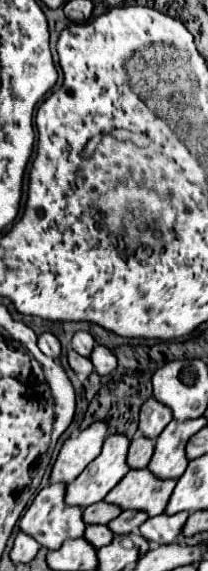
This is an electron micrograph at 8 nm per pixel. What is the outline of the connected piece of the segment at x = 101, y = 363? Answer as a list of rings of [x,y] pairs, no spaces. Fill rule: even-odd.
[[[97,344],[95,350],[91,352],[91,362],[93,362],[93,366],[95,366],[95,370],[97,370],[99,374],[109,374],[109,372],[113,372],[115,366],[117,366],[115,354],[113,354],[109,348],[101,346],[101,344]]]

